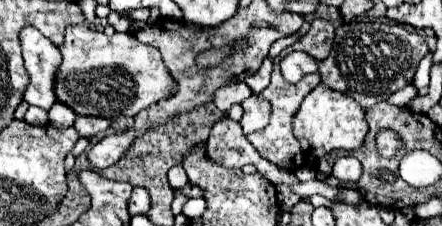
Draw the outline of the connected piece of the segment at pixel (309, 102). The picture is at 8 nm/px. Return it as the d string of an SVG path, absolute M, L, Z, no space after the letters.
M318 84L304 100L302 106L298 108L298 114L294 114L292 122L292 132L298 138L304 154L312 158L322 158L324 154L332 150L358 150L366 138L366 118L364 110L358 106L358 102L342 92L336 92L328 88L326 84Z

